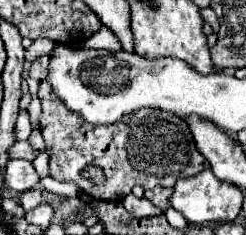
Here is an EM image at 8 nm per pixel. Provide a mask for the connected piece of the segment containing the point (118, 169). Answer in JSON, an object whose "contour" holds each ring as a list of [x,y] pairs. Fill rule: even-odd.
{"contour":[[[41,55],[33,61],[29,77],[37,79],[39,85],[39,99],[41,99],[41,119],[39,119],[39,129],[43,133],[45,145],[51,149],[51,159],[49,159],[49,169],[51,169],[51,177],[57,181],[73,181],[77,183],[77,187],[87,193],[89,197],[97,199],[97,201],[123,201],[123,197],[127,197],[133,189],[133,185],[141,185],[143,189],[151,189],[151,187],[173,187],[177,179],[185,179],[185,177],[193,177],[197,173],[203,171],[203,161],[205,157],[197,151],[197,147],[193,145],[193,135],[189,133],[189,127],[185,125],[185,121],[173,113],[161,111],[161,109],[137,109],[129,115],[125,115],[121,121],[127,123],[113,123],[113,125],[93,125],[87,123],[81,115],[71,113],[65,103],[55,95],[53,87],[47,81],[47,71],[49,71],[49,55]],[[79,167],[101,167],[105,181],[101,185],[85,179],[81,175]]]}

